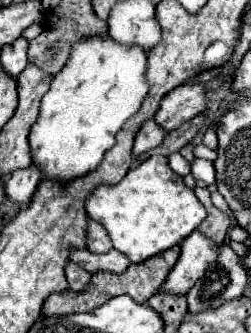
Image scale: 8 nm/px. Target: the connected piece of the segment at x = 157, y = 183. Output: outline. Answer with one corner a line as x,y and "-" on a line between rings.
150,156
132,168
118,184
102,184
86,200
88,216
108,230
116,250
124,252
130,262
142,262
180,244
206,218
202,202
176,172
168,166
168,158

